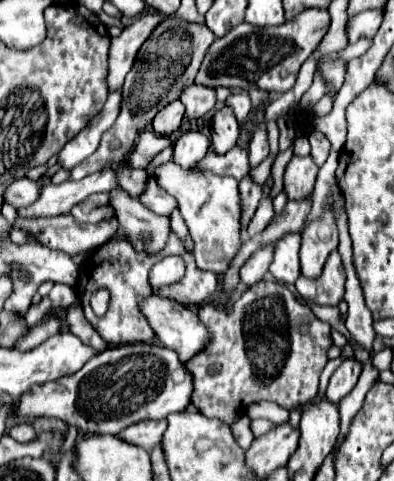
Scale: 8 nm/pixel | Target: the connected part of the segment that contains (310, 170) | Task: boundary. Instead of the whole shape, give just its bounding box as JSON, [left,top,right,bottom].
[283,156,317,200]

